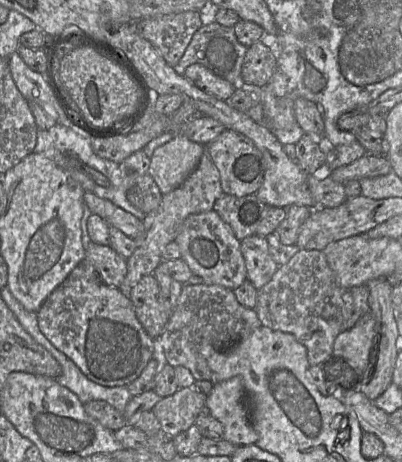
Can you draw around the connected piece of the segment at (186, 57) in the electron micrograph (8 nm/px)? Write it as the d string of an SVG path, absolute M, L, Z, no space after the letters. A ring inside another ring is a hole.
M214 20L211 23L202 25L194 33L183 56L174 69L178 74L184 75L187 67L191 64L202 64L215 75L227 80L234 86L238 86L240 83L243 83L241 70L247 48L238 41L233 27L225 27Z

